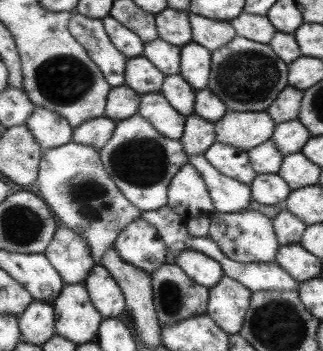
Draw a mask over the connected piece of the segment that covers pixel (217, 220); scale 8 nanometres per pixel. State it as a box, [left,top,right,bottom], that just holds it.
[208,209,279,262]

